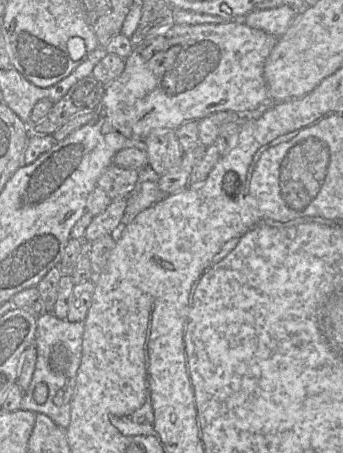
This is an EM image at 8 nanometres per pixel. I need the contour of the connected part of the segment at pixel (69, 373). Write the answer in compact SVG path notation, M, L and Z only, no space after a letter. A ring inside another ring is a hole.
M46 313L37 318L37 329L34 347L37 350L37 361L32 381L25 391L21 410L47 415L57 425L66 429L71 421L70 402L76 385L76 377L82 358L84 322L70 322ZM39 384L48 386L48 398L42 404L34 398L35 388Z

